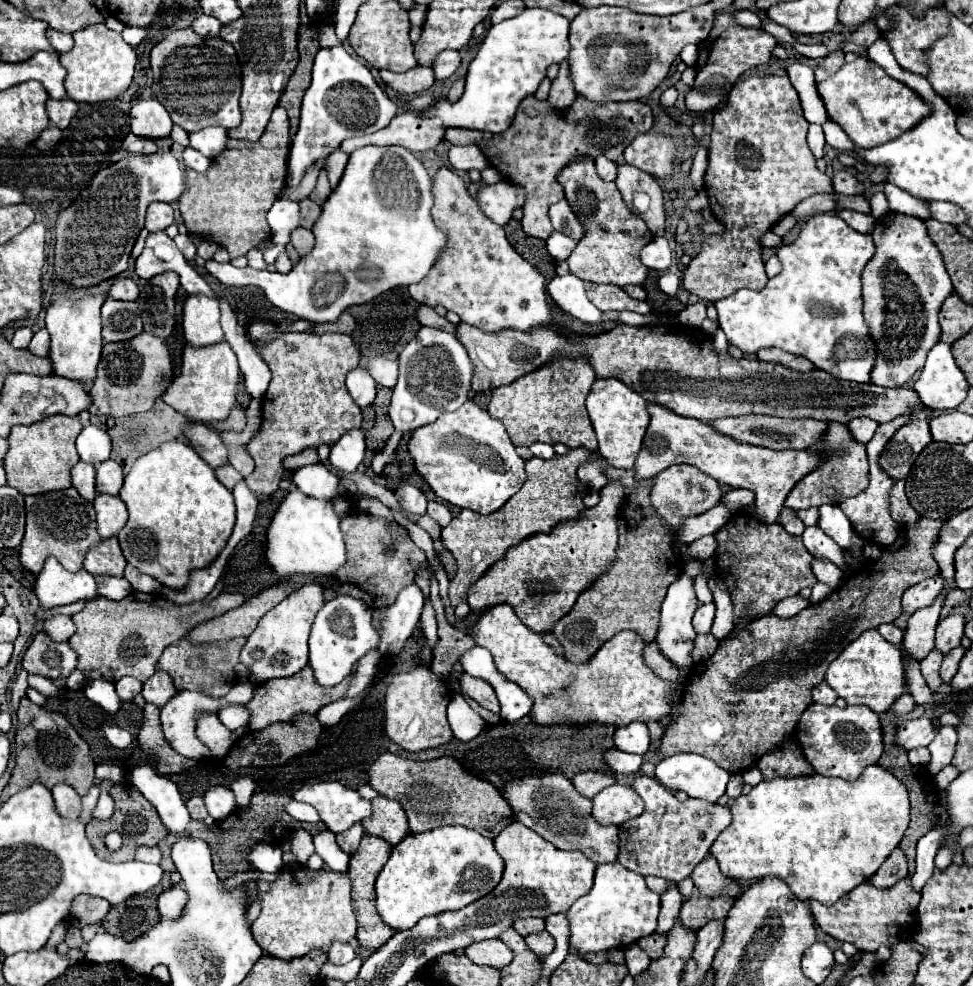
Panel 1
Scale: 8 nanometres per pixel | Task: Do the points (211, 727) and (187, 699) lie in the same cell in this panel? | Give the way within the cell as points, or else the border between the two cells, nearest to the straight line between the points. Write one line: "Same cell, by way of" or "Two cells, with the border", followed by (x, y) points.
Two cells, with the border (214, 754), (197, 737), (196, 724), (199, 721), (201, 714), (218, 715)

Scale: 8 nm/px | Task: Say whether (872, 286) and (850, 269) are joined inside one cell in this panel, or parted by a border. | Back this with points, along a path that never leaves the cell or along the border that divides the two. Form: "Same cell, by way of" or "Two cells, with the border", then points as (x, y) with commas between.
Two cells, with the border (870, 234), (875, 245), (875, 251), (873, 257), (862, 271), (861, 284), (863, 318), (870, 332), (870, 339), (873, 339), (873, 341)

